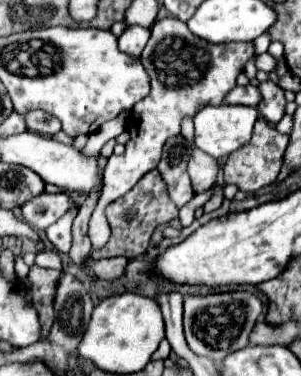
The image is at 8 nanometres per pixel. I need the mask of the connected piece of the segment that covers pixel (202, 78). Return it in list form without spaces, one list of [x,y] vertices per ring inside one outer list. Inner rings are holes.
[[[176,17],[158,19],[150,31],[152,35],[140,55],[140,61],[146,65],[152,79],[152,91],[130,111],[130,141],[126,143],[124,155],[108,159],[108,165],[104,169],[104,193],[100,195],[100,201],[96,205],[96,209],[100,211],[104,211],[110,201],[124,197],[146,171],[158,165],[162,145],[168,137],[180,133],[182,117],[196,115],[210,101],[212,105],[222,103],[226,93],[236,87],[238,73],[242,73],[244,65],[254,55],[252,43],[208,45],[208,41],[192,37],[186,23],[176,21]]]

